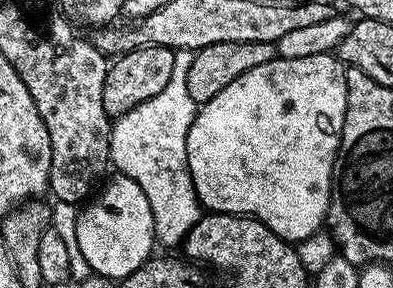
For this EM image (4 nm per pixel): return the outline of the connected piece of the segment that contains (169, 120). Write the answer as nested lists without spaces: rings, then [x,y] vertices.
[[[181,48],[174,58],[174,74],[166,90],[146,98],[126,114],[115,117],[110,142],[110,164],[117,173],[133,179],[150,202],[155,220],[155,239],[162,245],[179,245],[188,231],[200,221],[202,205],[196,197],[188,169],[187,138],[198,105],[186,90],[186,70],[190,70],[193,49]]]

